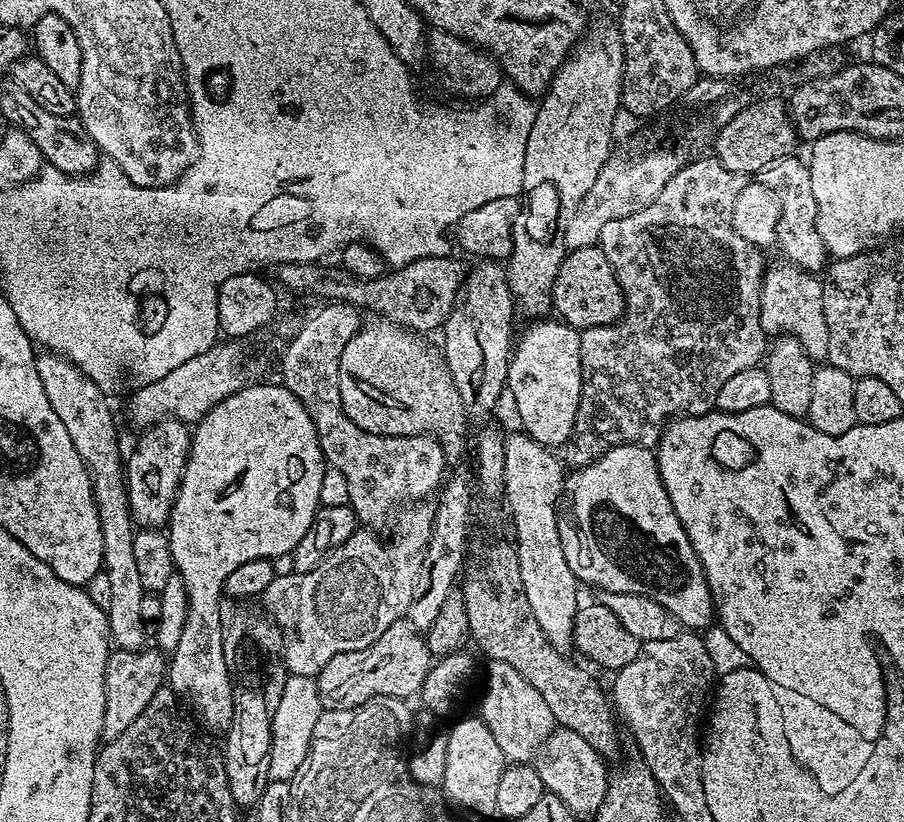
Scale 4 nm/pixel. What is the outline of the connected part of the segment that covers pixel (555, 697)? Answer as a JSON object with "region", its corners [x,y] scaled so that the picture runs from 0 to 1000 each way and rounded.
{"region":[[[565,661],[546,662],[537,672],[535,686],[520,691],[512,697],[511,719],[525,787],[531,787],[541,804],[554,803],[569,810],[600,844],[618,884],[644,893],[664,920],[676,922],[686,910],[686,895],[681,892],[684,876],[674,843],[669,838],[667,842],[653,819],[627,803],[627,797],[600,771],[600,762],[595,762],[595,752],[591,752],[591,742],[582,732],[570,665]]]}

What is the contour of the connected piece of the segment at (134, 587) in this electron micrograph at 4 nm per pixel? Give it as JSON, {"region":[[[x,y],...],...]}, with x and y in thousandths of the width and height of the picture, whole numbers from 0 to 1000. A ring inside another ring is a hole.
{"region":[[[49,426],[41,432],[40,444],[42,460],[46,460],[46,474],[51,474],[51,484],[55,494],[60,494],[60,504],[64,504],[69,518],[73,518],[73,528],[77,528],[77,538],[82,538],[82,547],[86,547],[86,557],[91,557],[102,583],[102,600],[108,616],[113,645],[113,695],[117,703],[122,703],[122,732],[117,743],[123,777],[129,790],[154,793],[162,783],[162,760],[156,746],[157,730],[162,721],[148,679],[152,644],[144,625],[139,560],[135,550],[133,555],[133,535],[128,532],[128,511],[124,507],[124,496],[115,483],[118,482],[116,473],[110,472],[72,433]]]}

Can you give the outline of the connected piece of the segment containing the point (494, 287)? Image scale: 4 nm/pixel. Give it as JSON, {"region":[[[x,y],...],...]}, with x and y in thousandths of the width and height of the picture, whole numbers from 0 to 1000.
{"region":[[[535,316],[517,332],[513,348],[499,382],[491,388],[489,427],[500,456],[502,470],[511,484],[518,515],[531,518],[549,496],[553,481],[562,471],[562,443],[566,438],[569,404],[566,383],[572,383],[571,366],[562,347],[562,332],[556,320]]]}

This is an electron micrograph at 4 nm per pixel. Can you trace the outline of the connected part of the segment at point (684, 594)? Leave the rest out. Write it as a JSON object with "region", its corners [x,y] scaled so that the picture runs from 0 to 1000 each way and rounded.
{"region":[[[685,540],[671,545],[655,564],[629,573],[617,627],[622,674],[626,674],[626,684],[631,684],[631,693],[635,693],[643,712],[656,710],[665,721],[710,723],[723,727],[723,732],[737,737],[761,766],[779,766],[789,758],[790,736],[779,690],[772,684],[772,674],[768,674],[768,664],[754,635],[750,635],[750,625],[746,625],[746,616],[741,616],[741,601],[737,601],[737,591],[732,591],[722,546]]]}

